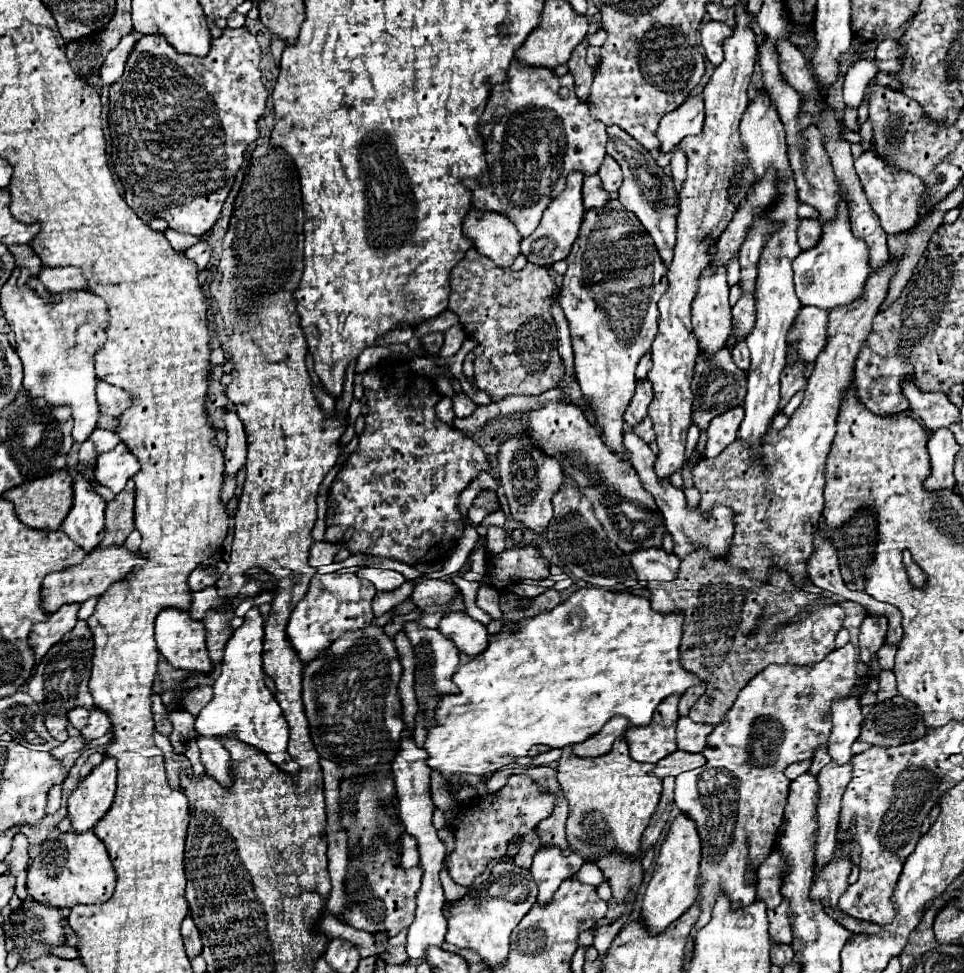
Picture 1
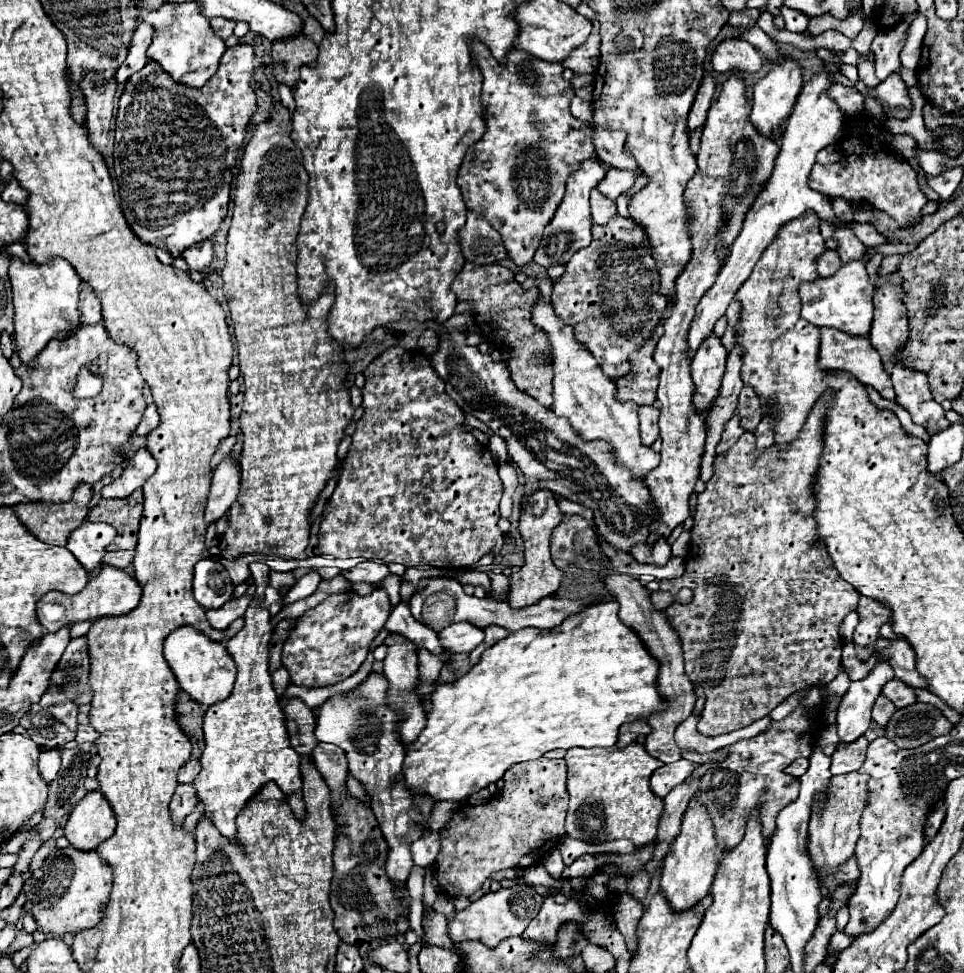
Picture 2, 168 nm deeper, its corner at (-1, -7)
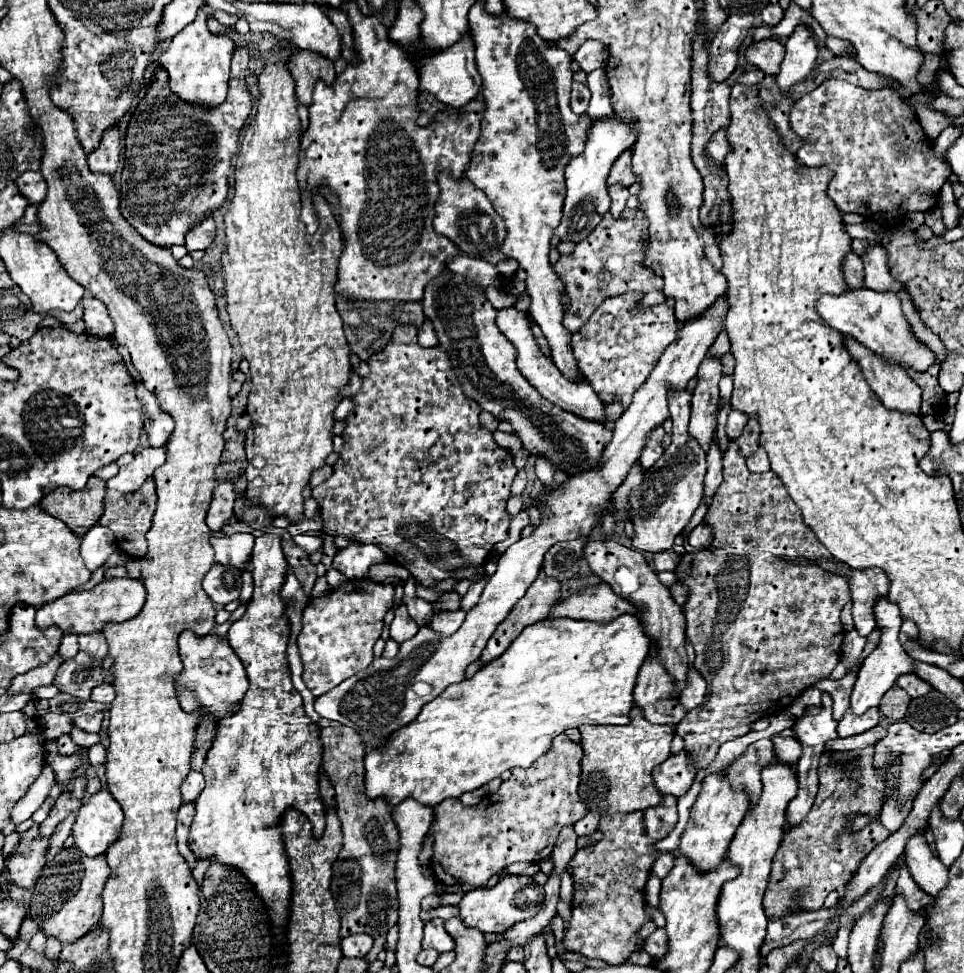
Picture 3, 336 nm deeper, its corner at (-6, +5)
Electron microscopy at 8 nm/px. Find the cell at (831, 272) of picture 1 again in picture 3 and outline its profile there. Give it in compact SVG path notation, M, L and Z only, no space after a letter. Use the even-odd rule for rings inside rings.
M848 287L840 295L822 295L816 301L816 309L820 317L838 333L846 333L856 337L870 351L886 357L892 363L902 367L912 367L914 371L926 371L934 361L934 353L922 345L910 329L910 323L902 315L900 299L892 291L874 291L868 287L852 289Z

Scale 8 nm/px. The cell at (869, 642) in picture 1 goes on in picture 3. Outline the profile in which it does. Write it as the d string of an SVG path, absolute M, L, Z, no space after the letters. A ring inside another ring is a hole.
M822 563L824 569L828 571L844 571L844 575L850 581L850 591L852 591L852 615L854 615L854 625L856 631L862 637L868 637L872 629L876 627L876 617L874 617L874 605L888 595L890 581L888 575L876 567L868 571L856 571L850 569L846 563L834 565L834 563Z

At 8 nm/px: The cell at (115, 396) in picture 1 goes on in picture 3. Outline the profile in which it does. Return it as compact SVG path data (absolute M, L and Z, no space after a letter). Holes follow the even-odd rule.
M143 384L137 385L136 395L143 406L145 432L148 433L150 441L154 441L154 447L164 447L168 435L174 429L174 419L160 409L156 395L147 390Z

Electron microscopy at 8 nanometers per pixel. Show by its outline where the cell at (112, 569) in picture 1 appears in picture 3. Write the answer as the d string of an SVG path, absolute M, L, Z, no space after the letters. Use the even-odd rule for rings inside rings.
M110 577L88 591L70 591L50 603L44 603L36 611L36 623L40 627L58 625L62 631L72 631L72 633L100 631L104 623L126 621L126 619L132 619L134 615L138 615L144 601L146 601L146 589L144 589L142 579Z

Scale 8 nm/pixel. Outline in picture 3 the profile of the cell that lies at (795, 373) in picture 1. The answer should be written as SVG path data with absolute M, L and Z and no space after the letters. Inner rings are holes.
M758 445L758 449L746 457L746 465L750 471L756 471L756 473L764 473L764 471L770 471L770 463L768 463L768 457L766 457L766 451Z

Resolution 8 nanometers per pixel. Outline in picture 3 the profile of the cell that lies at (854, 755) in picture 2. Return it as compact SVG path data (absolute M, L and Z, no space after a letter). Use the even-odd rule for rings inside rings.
M872 707L868 709L864 715L856 717L852 715L852 711L848 709L848 713L840 719L838 723L838 735L840 737L854 737L854 735L860 735L864 731L870 731L872 727L876 727L880 721L880 713L878 713L878 707Z

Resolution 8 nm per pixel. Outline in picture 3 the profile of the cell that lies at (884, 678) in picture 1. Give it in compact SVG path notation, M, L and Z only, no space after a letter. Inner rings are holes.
M914 673L900 675L900 677L896 679L896 685L902 687L910 697L922 697L922 695L926 695L926 693L932 689L924 679L920 679L920 677L914 675Z

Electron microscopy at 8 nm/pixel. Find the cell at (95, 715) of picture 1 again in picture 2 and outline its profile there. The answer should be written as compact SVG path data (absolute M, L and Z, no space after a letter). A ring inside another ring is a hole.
M91 725L77 727L77 735L75 740L78 744L85 742L94 742L99 737L99 733L91 727Z

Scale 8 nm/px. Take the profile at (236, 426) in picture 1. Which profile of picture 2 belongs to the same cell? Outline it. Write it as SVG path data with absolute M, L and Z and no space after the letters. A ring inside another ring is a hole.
M231 457L223 459L213 473L213 485L209 491L207 507L205 507L205 521L211 525L219 517L223 517L239 493L239 467Z

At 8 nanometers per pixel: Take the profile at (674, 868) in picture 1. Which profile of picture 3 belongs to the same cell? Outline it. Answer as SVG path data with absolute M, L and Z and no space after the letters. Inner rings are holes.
M722 773L706 775L702 781L702 791L690 809L690 819L680 837L680 845L676 853L680 857L686 857L690 865L700 871L708 871L708 873L714 871L718 863L724 861L728 845L738 825L742 823L746 811L748 811L748 795L744 795L744 791L734 791L728 785L728 781L724 781Z

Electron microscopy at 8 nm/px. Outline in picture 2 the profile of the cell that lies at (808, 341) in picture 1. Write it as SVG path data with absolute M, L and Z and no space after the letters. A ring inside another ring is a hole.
M821 329L821 353L819 353L819 365L823 369L837 369L837 371L849 371L857 381L863 385L873 387L883 399L895 401L895 391L891 385L891 379L885 371L881 371L881 357L871 347L869 339L863 337L849 337L835 329Z

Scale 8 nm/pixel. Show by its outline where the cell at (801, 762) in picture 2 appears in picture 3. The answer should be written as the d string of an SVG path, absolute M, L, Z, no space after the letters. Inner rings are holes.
M774 737L774 749L782 763L794 765L802 755L802 745L794 737Z

